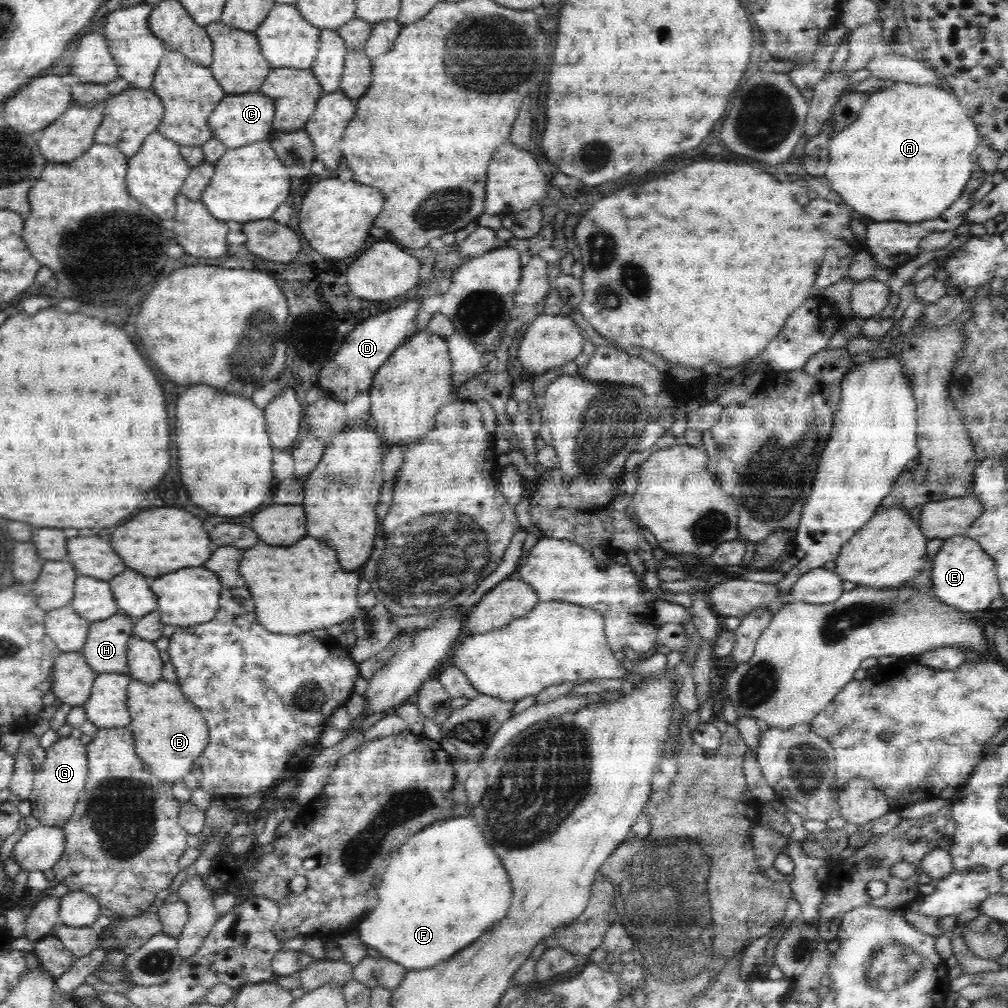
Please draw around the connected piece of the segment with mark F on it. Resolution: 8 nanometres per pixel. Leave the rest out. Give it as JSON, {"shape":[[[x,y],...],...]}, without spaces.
{"shape":[[[472,816],[444,820],[440,824],[432,824],[432,828],[420,830],[394,852],[384,876],[380,877],[380,884],[374,886],[378,886],[375,888],[378,890],[378,906],[359,924],[359,936],[368,947],[375,948],[382,956],[408,969],[430,968],[448,960],[460,948],[472,944],[474,938],[482,936],[488,928],[502,920],[508,914],[512,900],[512,885],[502,868],[502,861],[484,840]]]}

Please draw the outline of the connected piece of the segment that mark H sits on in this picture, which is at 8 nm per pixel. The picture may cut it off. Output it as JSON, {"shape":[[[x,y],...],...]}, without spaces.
{"shape":[[[123,613],[107,620],[94,621],[81,652],[98,674],[129,674],[127,653],[133,634],[134,619]]]}

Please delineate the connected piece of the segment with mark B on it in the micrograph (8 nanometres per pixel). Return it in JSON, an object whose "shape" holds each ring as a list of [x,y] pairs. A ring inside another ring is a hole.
{"shape":[[[133,680],[126,705],[131,718],[128,728],[134,737],[136,754],[146,762],[148,770],[162,780],[163,786],[170,787],[173,782],[182,781],[208,744],[208,728],[200,710],[184,698],[178,683],[166,680],[155,684]]]}

